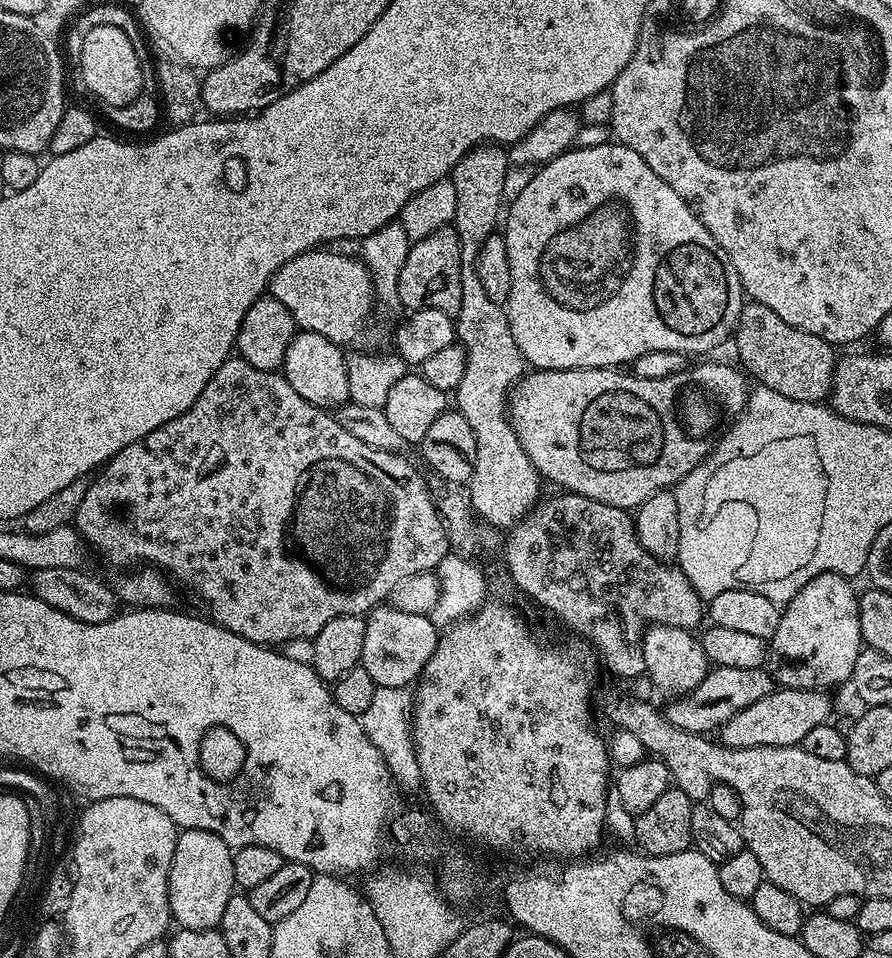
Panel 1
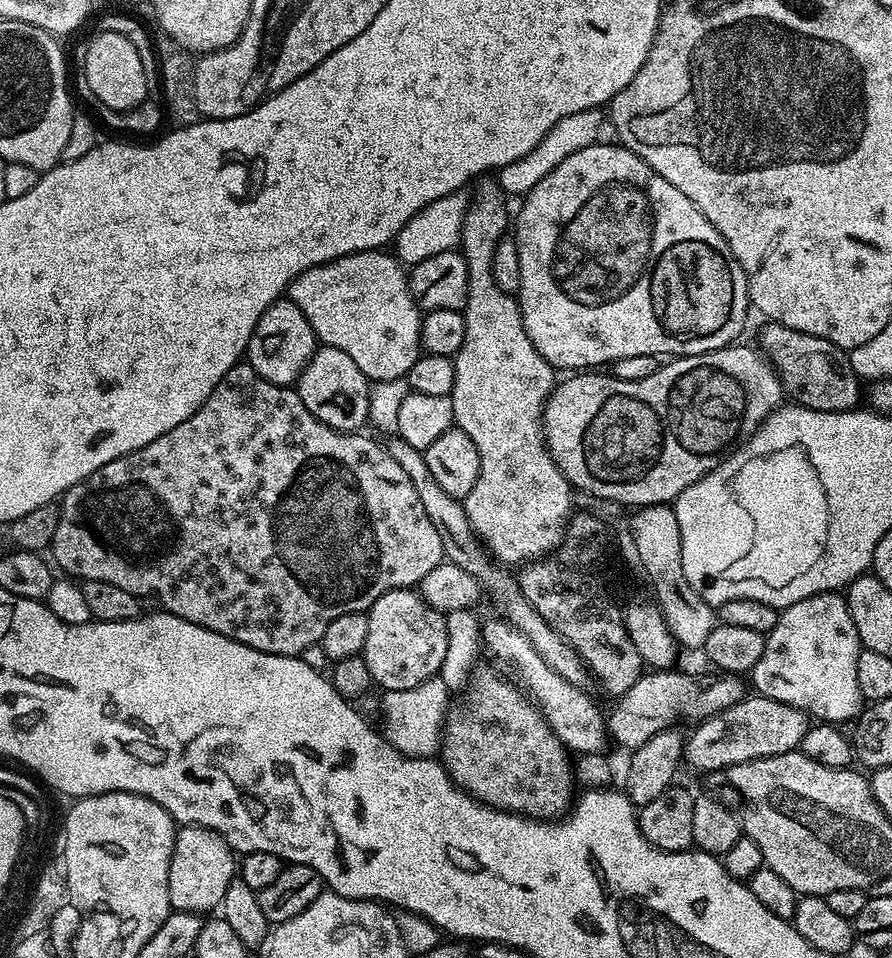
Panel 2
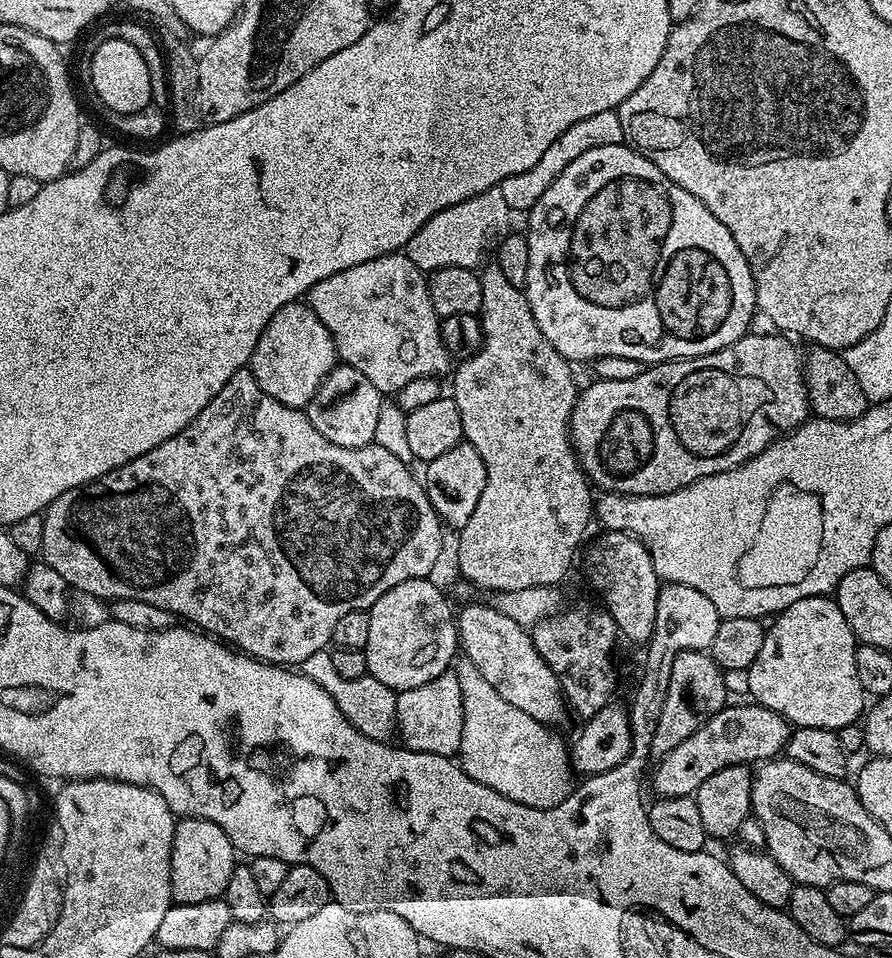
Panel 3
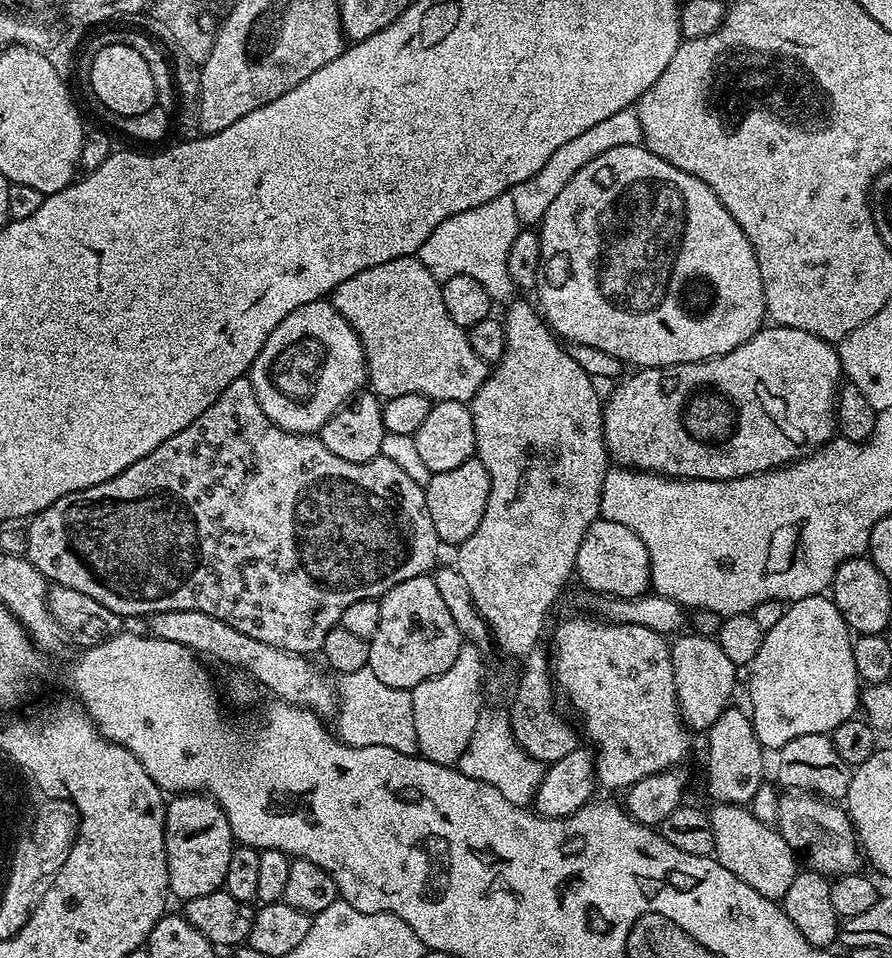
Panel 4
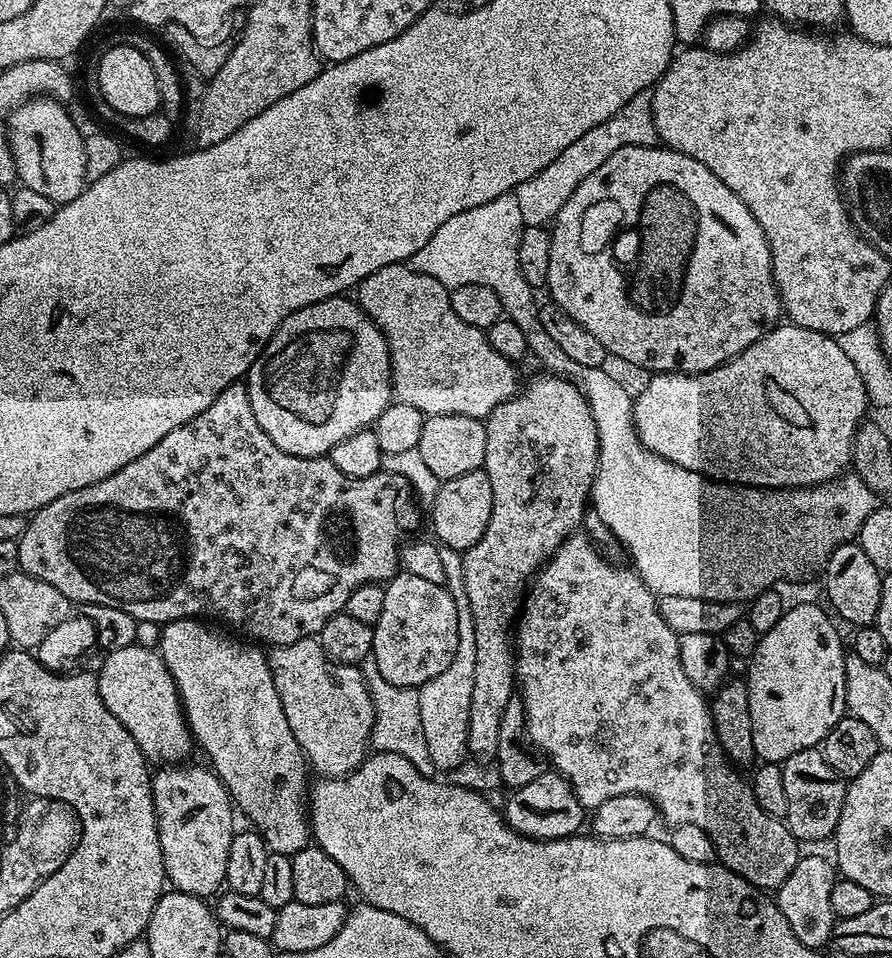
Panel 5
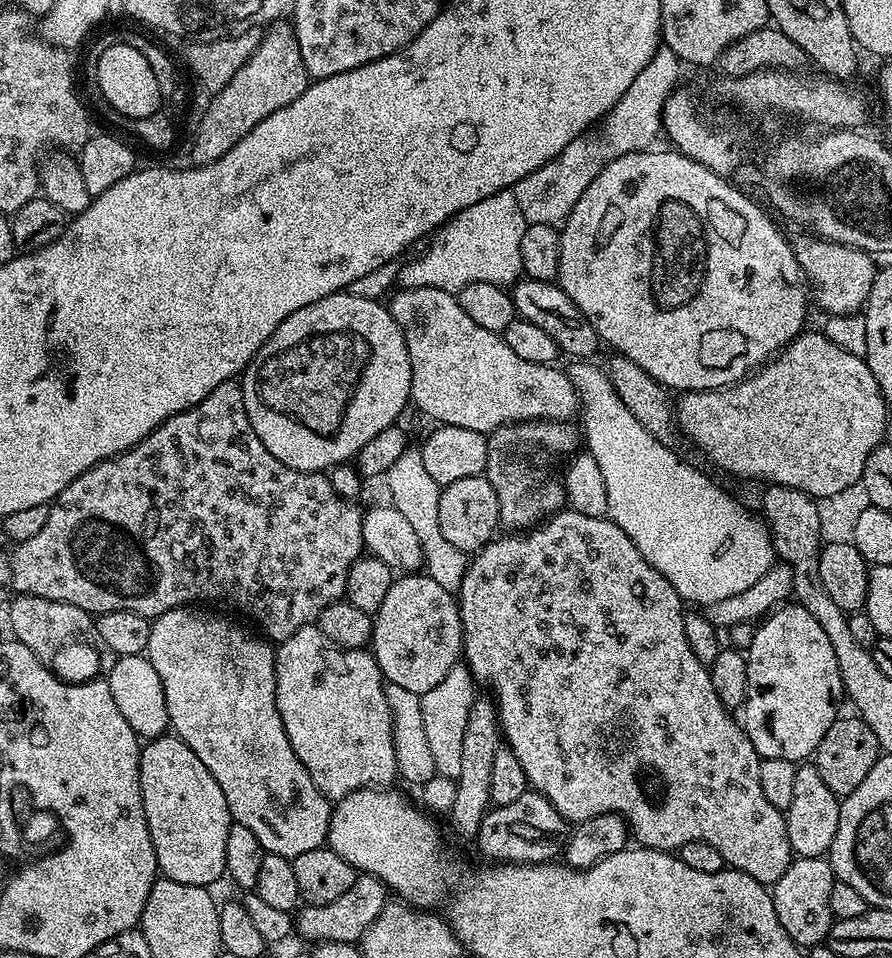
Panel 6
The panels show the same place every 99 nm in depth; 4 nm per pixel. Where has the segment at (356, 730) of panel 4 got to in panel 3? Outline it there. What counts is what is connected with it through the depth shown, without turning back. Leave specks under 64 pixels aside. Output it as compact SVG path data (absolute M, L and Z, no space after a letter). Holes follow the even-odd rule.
M329 649L310 654L300 666L304 676L322 686L332 698L344 716L356 729L367 737L375 740L389 739L395 731L396 723L396 692L386 687L376 678L366 675L362 678L344 679L334 667Z

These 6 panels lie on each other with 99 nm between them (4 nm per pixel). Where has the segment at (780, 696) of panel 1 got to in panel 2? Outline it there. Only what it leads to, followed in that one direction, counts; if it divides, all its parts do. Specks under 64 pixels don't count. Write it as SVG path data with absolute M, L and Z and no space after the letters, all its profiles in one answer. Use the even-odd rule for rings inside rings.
M759 694L745 695L743 700L734 706L714 714L708 720L701 720L695 725L696 728L687 737L684 745L683 763L688 764L696 772L720 772L738 766L742 762L750 762L758 758L770 758L778 754L797 751L810 726L808 713L798 710L794 706L786 706L786 702L774 702L774 698L766 698Z

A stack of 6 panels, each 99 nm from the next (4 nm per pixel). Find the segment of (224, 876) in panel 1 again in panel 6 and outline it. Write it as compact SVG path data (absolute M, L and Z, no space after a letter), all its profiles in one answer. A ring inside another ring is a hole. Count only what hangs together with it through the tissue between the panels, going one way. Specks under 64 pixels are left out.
M165 734L149 739L140 750L140 785L142 786L142 802L146 810L146 826L150 830L150 842L154 842L154 854L156 855L156 867L159 875L166 880L174 882L186 882L186 886L198 886L199 888L208 888L212 886L219 876L225 875L224 867L226 866L226 834L230 830L230 826L234 823L230 810L226 806L226 794L222 794L222 786L218 786L218 782L214 782L214 774L210 774L210 770L206 770L206 766L202 766L202 758L198 758L198 754L194 754L194 750L190 750L190 746L186 746L186 742L182 742L180 737L175 734Z

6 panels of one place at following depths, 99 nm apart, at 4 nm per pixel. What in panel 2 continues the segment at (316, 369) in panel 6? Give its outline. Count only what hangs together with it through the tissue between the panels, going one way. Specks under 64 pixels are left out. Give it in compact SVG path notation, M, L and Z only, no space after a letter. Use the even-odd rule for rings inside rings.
M287 298L274 301L258 318L258 326L248 343L246 362L262 378L274 384L292 386L297 383L300 372L310 362L318 349L318 341L310 322L294 306L294 302Z

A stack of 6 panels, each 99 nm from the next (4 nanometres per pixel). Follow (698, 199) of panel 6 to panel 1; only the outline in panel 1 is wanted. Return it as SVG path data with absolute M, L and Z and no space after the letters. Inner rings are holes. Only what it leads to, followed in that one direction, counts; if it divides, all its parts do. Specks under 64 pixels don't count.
M619 142L592 144L589 148L573 147L535 169L526 188L510 200L502 220L502 235L506 254L510 258L510 298L506 305L510 334L522 350L525 365L536 370L570 370L571 368L616 368L631 365L632 361L650 354L650 350L708 352L736 331L736 323L746 303L744 287L730 262L726 250L714 242L710 230L692 212L683 198L674 194L650 166L634 150Z

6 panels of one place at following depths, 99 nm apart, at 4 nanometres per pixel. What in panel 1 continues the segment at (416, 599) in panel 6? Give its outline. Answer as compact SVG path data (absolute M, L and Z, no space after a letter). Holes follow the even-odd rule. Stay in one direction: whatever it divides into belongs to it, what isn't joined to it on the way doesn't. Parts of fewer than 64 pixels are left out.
M379 604L367 613L366 622L361 667L370 674L377 687L402 688L415 683L433 656L440 637L435 621L429 616L401 611L391 604Z

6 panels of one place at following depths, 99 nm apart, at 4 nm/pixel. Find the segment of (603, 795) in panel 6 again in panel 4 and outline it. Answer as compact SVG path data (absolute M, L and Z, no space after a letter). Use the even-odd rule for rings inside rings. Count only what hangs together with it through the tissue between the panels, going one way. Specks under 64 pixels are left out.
M579 615L562 621L552 632L550 667L554 684L559 691L560 688L564 691L565 698L584 723L587 743L594 746L599 787L627 790L631 784L650 774L666 772L679 765L676 763L688 752L689 733L682 727L676 706L672 650L665 637L654 630L646 630L646 626L605 624L599 618ZM716 804L708 812L708 821L714 830L714 859L730 874L742 878L746 886L758 890L762 898L783 901L786 890L790 890L798 871L797 853L782 838L779 828L760 822L752 813L751 807L742 804Z

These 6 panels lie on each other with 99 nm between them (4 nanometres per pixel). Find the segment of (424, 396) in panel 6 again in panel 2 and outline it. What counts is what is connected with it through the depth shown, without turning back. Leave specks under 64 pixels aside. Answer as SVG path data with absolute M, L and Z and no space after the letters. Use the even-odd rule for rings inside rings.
M387 251L355 252L337 260L314 266L293 280L286 289L287 299L302 310L306 322L314 330L317 341L323 346L342 350L354 358L355 365L369 381L402 379L407 377L410 366L420 355L420 322L422 313L408 288L408 272L405 265Z

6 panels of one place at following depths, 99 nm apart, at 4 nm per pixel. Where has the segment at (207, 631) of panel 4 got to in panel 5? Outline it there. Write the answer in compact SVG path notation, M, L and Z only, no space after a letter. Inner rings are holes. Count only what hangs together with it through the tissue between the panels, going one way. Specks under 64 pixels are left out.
M316 638L273 647L268 665L278 698L282 698L282 710L286 710L286 722L290 722L307 763L324 778L348 776L359 768L369 755L375 725L375 710L361 669L334 663Z

